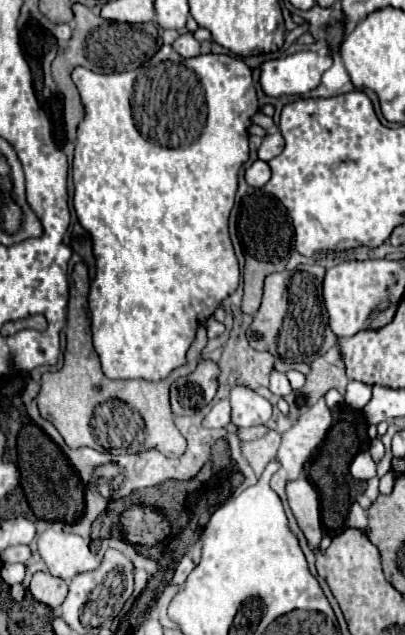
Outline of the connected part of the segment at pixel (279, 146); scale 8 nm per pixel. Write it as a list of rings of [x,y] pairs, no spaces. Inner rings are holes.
[[[269,132],[263,138],[263,144],[259,148],[259,158],[269,162],[271,158],[275,158],[275,156],[279,156],[283,152],[283,146],[285,146],[285,140],[283,140],[281,132]]]

